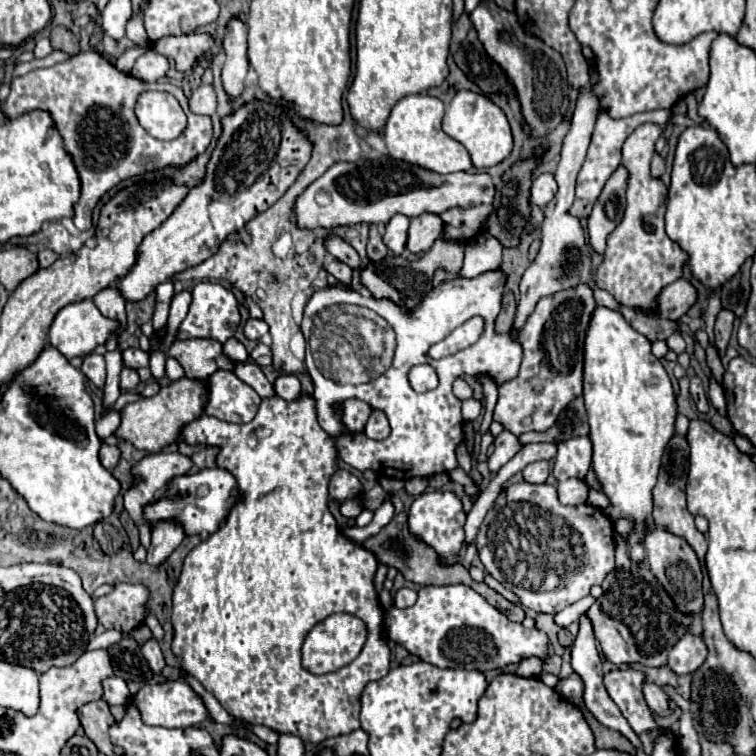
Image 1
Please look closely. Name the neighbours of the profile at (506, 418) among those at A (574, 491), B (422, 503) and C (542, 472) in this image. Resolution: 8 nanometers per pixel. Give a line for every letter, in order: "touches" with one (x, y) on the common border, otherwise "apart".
A: apart
B: apart
C: apart

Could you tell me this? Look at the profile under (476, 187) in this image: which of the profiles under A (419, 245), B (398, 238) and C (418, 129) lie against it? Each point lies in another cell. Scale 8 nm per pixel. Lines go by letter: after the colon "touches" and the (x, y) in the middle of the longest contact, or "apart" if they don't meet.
A: touches (424, 213)
B: touches (395, 214)
C: touches (425, 167)

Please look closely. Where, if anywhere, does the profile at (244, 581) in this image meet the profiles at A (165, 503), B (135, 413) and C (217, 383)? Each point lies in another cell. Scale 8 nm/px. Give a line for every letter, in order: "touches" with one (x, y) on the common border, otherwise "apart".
A: touches (235, 502)
B: touches (190, 423)
C: touches (235, 422)

